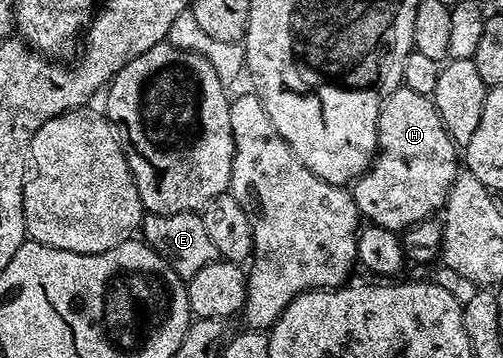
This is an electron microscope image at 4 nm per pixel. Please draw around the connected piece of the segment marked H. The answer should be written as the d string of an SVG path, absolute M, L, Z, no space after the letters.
M402 85L383 101L375 161L370 170L355 179L350 192L360 215L370 225L402 232L442 211L459 173L460 151L449 136L434 101Z

